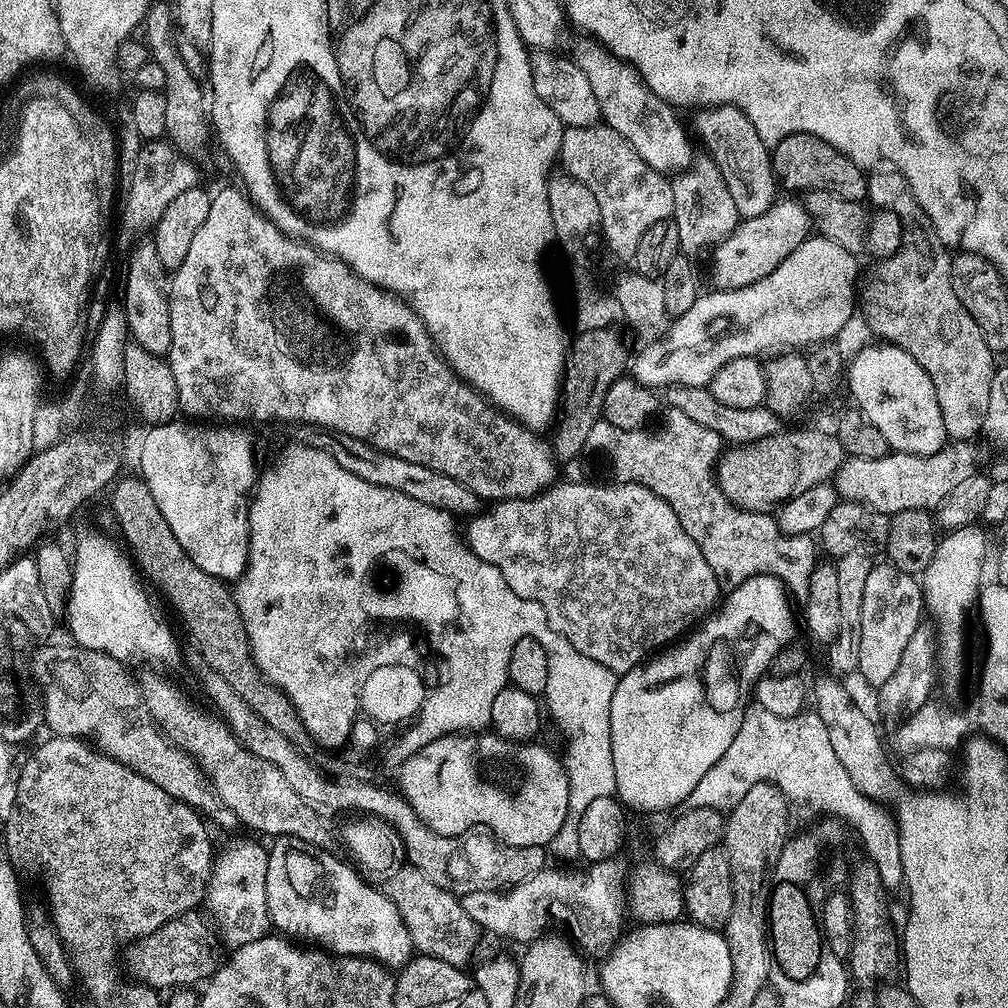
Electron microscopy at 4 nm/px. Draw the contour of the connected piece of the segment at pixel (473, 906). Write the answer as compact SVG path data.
M596 862L591 866L584 866L588 868L582 869L581 872L545 870L526 878L526 882L499 892L474 890L462 898L462 903L466 914L470 914L474 923L487 935L489 932L490 935L501 936L504 940L517 940L520 946L527 946L545 935L546 929L544 927L548 924L548 915L557 916L560 920L569 920L574 927L580 928L580 936L584 940L610 939L609 941L611 941L617 935L616 927L620 924L620 915L625 915L626 912L626 896L622 891L622 876L619 876L611 868L612 866L608 862Z

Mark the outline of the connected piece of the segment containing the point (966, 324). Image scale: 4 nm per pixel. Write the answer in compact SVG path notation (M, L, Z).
M895 170L884 171L888 172L873 171L868 176L867 199L873 200L873 205L883 206L898 214L900 245L894 255L873 263L868 277L863 277L858 304L861 309L864 307L864 316L876 338L906 350L906 354L910 354L910 358L914 358L914 362L918 362L918 366L922 366L922 370L930 374L949 441L972 442L975 441L975 436L981 435L984 427L986 406L990 406L990 382L998 364L997 361L992 361L995 360L994 354L990 346L986 346L982 330L978 330L978 322L974 322L974 318L966 314L966 306L962 306L962 302L958 302L958 294L954 294L950 249L938 238L926 210L922 210L918 198L914 198L912 187L906 182L904 175Z

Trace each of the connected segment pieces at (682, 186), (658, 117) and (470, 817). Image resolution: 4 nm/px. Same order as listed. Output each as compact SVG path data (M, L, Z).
M693 163L672 180L672 189L674 210L671 219L675 220L678 226L681 253L697 254L696 252L702 251L703 248L711 249L739 226L742 217L738 214L738 206L734 206L734 198L730 198L730 190L716 164Z
M589 39L581 42L574 59L590 81L594 98L598 98L600 120L622 134L651 168L665 174L676 174L687 169L694 158L692 144L676 117L677 109L660 98L628 61L609 51L603 43L595 44L595 39Z
M453 734L422 746L405 764L399 765L399 791L410 802L418 818L440 836L457 836L483 826L490 829L497 840L510 846L544 848L551 845L554 834L562 830L562 822L566 822L568 813L568 779L563 759L543 748L540 742L505 746L501 737L484 735L488 734Z

